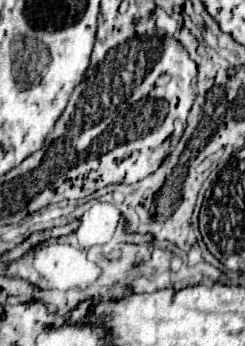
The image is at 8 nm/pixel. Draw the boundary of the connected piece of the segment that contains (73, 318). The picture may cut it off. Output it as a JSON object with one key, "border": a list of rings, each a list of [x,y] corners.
{"border":[[[85,300],[85,302],[81,302],[71,314],[69,314],[69,320],[67,322],[71,322],[71,324],[79,324],[81,320],[85,320],[85,316],[87,316],[87,308],[91,306],[91,300]]]}

